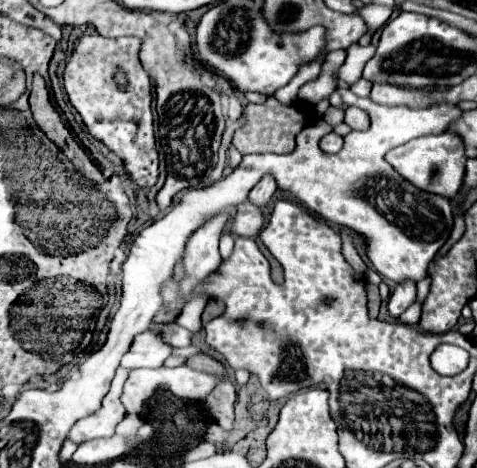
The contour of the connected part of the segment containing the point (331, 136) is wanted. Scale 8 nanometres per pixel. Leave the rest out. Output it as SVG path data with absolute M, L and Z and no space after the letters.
M330 131L328 135L324 135L322 141L320 141L320 149L324 153L338 153L340 147L342 147L342 137L338 133L334 133L334 131Z

